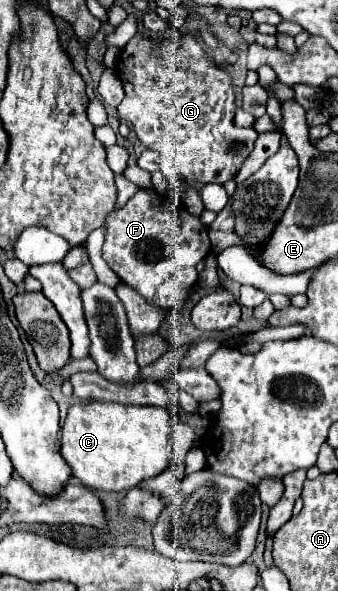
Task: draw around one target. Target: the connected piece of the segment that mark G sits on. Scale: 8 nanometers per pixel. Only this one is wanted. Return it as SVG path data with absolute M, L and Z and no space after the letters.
M136 35L124 47L120 63L116 67L126 91L126 97L116 107L118 117L134 127L138 139L148 149L154 149L160 153L158 165L164 175L180 175L186 181L186 185L196 191L200 191L208 183L224 185L226 181L234 179L234 175L240 171L242 163L252 153L254 141L258 137L254 129L240 129L234 125L236 103L234 103L234 87L230 83L230 75L218 69L216 63L204 55L194 35L184 35L182 45L176 49L172 57L166 57L166 59L152 55L154 45L156 45L154 39Z

